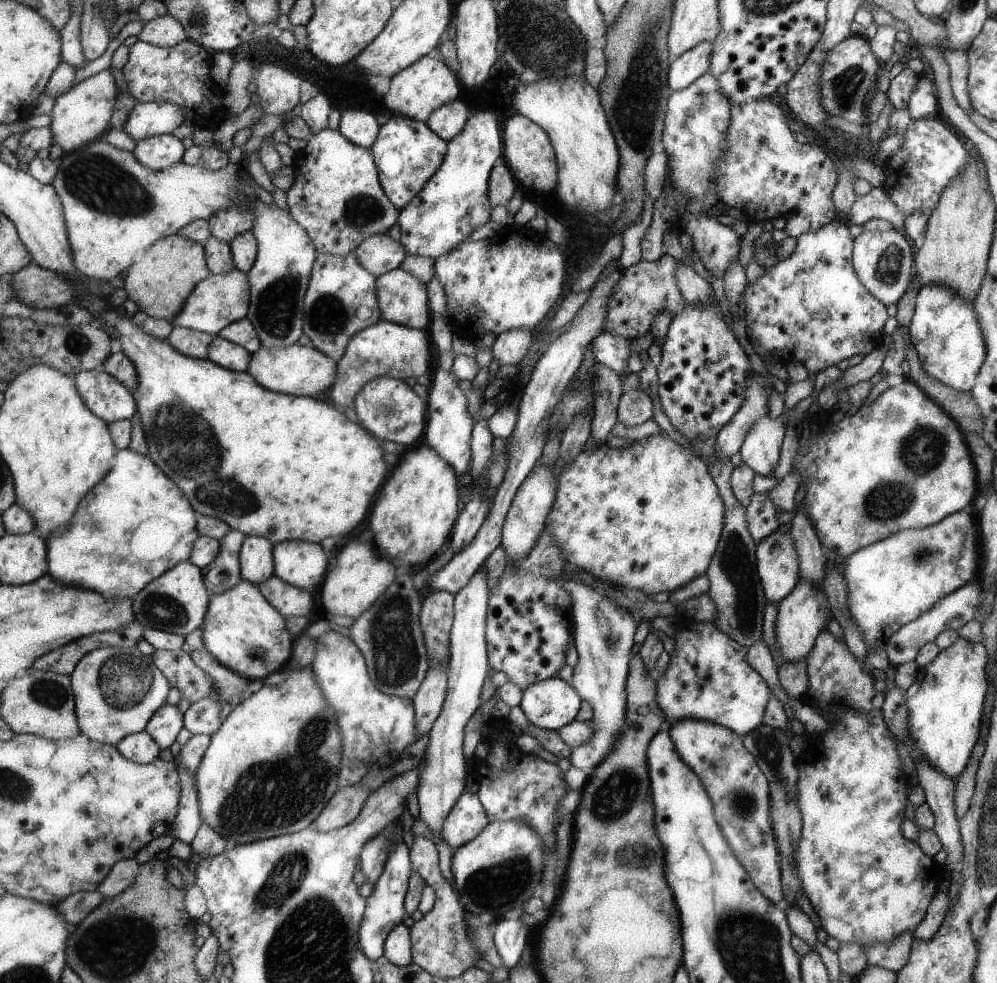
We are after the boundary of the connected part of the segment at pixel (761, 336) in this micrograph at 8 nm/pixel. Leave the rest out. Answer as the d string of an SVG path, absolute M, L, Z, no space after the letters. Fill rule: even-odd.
M837 217L833 218L831 222L825 224L824 227L819 228L815 232L803 233L799 236L796 236L795 248L793 252L783 258L783 260L777 261L777 264L769 266L763 270L761 278L757 278L755 282L751 282L749 285L745 285L743 292L743 320L745 320L745 334L748 338L748 342L753 346L755 352L761 353L765 357L771 357L773 359L779 360L785 366L790 362L801 362L805 367L805 370L808 374L815 374L820 376L822 371L827 368L827 366L833 366L841 360L851 358L857 354L867 355L869 352L879 348L881 343L884 342L883 338L883 323L888 317L885 313L886 306L881 304L881 301L878 301L872 293L868 292L863 285L863 282L856 275L854 268L851 268L851 254L849 254L849 230L847 230L847 224L843 224L843 221L840 221Z

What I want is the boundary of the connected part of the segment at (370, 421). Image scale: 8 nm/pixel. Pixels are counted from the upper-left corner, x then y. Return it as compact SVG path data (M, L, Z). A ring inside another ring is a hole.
M377 376L369 380L357 392L352 408L361 426L379 440L397 442L403 446L413 446L413 444L416 446L424 436L423 428L427 426L425 414L428 414L428 408L425 408L421 398L405 382L401 382L401 379Z

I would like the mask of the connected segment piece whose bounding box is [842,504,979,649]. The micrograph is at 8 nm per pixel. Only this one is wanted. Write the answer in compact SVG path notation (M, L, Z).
M967 504L953 514L944 516L939 522L929 527L919 529L905 529L873 542L859 551L849 555L843 562L842 577L846 584L847 612L851 620L861 630L861 638L867 648L877 648L885 645L889 636L892 636L901 626L912 622L918 616L929 611L941 596L963 587L971 581L971 576L979 562L979 538L977 526L973 520L975 507Z

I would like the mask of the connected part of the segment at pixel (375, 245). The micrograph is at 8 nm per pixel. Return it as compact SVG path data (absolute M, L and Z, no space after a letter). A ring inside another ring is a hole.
M388 233L369 236L353 252L361 266L376 277L399 267L405 255L405 248Z

